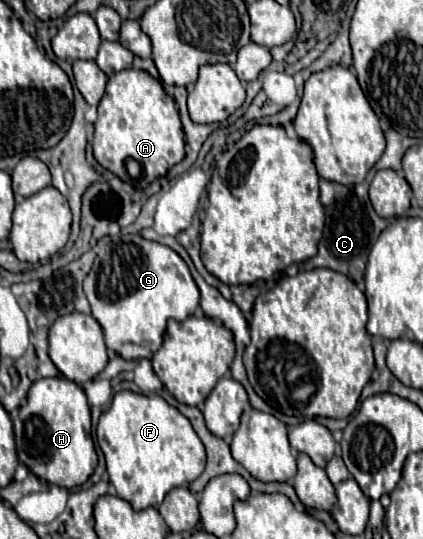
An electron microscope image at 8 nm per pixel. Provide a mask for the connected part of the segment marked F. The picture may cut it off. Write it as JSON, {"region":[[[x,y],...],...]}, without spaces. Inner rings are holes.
{"region":[[[116,393],[110,409],[98,421],[96,437],[106,457],[110,483],[116,487],[118,497],[128,501],[134,511],[160,505],[170,489],[192,483],[206,465],[204,445],[190,421],[158,395]]]}

